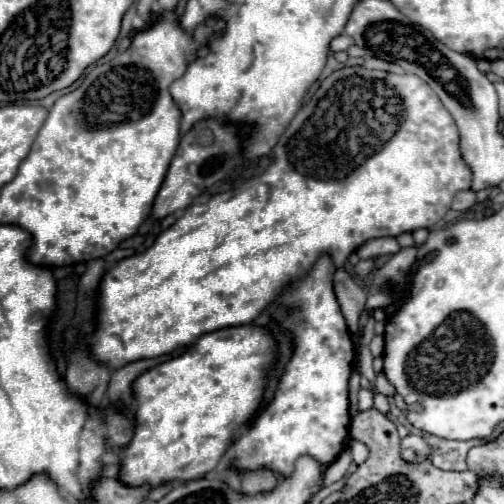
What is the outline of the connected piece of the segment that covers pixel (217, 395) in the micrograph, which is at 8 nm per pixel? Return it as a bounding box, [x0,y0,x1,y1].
[118,325,276,487]

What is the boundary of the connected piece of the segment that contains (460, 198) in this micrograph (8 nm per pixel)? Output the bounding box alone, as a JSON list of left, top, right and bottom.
[452,189,478,211]

